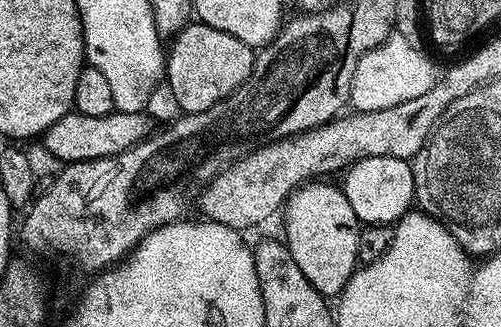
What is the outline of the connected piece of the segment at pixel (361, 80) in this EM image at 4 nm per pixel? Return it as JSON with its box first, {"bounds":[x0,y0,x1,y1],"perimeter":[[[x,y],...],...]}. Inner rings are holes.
{"bounds":[350,31,437,112],"perimeter":[[[392,31],[376,48],[369,49],[357,62],[357,70],[353,70],[350,107],[356,112],[385,110],[385,106],[397,106],[397,102],[409,102],[409,98],[433,90],[437,79],[435,64],[421,49],[397,31]]]}

